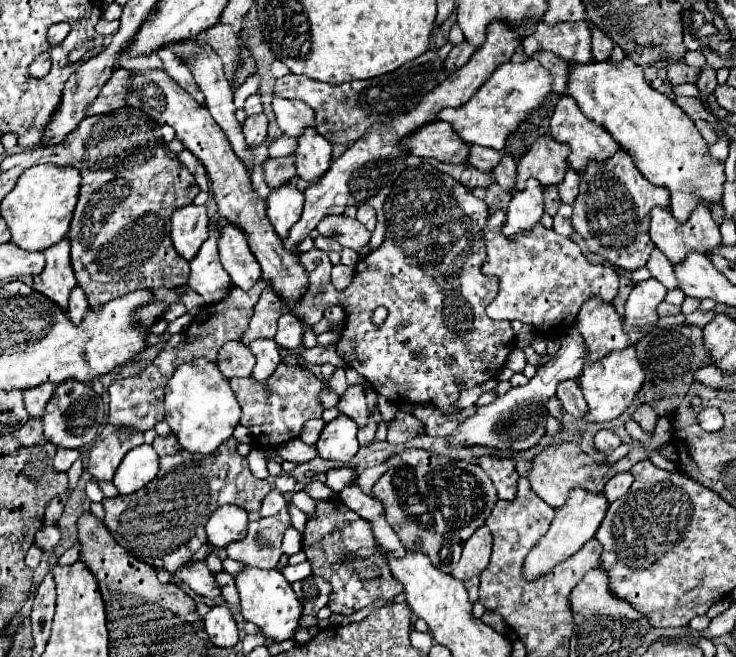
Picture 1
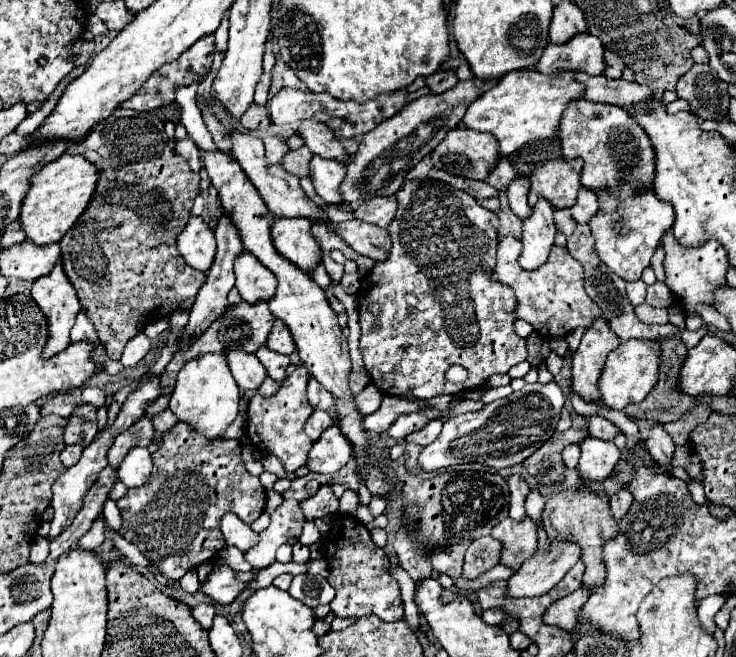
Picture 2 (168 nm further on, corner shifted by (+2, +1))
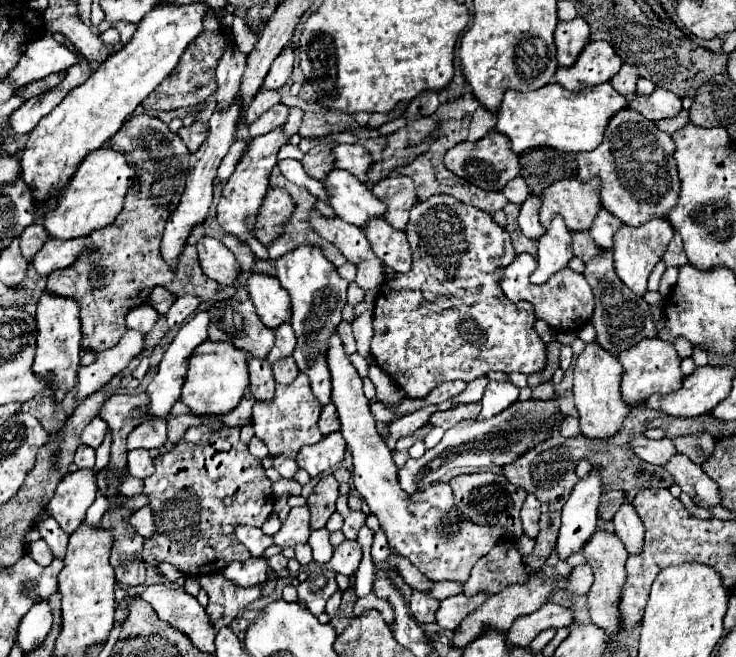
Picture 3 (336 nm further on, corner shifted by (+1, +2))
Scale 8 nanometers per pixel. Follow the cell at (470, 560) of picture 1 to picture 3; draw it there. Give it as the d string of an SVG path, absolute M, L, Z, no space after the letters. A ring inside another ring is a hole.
M500 541L494 545L490 553L478 559L478 563L472 567L470 579L464 583L464 593L500 593L506 585L512 583L524 583L526 573L522 567L522 557L516 551L512 541Z

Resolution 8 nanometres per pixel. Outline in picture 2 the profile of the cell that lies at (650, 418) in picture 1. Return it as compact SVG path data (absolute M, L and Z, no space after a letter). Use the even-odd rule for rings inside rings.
M657 424L655 428L651 428L645 446L647 446L649 454L653 456L655 464L659 464L661 468L671 466L671 462L673 462L673 454L675 454L675 444L673 444L671 436L663 430L661 424Z

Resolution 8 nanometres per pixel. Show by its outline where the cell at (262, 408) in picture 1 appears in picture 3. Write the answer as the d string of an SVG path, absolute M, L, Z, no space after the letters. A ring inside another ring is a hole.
M298 373L294 383L276 385L276 393L274 393L272 401L256 401L254 403L254 413L252 413L254 435L264 441L264 445L268 447L268 453L272 457L284 455L288 459L296 459L300 447L318 443L322 439L320 431L316 429L320 409L322 409L322 405L312 395L308 377L304 373Z

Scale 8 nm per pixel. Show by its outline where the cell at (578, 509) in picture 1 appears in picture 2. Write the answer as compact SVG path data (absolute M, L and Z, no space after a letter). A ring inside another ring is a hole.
M553 540L549 552L535 552L509 580L509 598L533 598L547 594L561 582L567 570L579 560L579 546L575 542Z

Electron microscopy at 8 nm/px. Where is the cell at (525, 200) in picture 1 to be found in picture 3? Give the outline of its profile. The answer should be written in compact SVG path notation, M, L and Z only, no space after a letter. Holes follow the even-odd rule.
M554 215L552 223L544 231L544 235L540 235L536 239L536 247L538 247L538 255L536 255L538 267L530 275L530 281L540 285L540 283L548 281L548 277L552 273L556 273L556 269L564 269L568 265L570 257L574 255L570 231L566 229L560 215Z

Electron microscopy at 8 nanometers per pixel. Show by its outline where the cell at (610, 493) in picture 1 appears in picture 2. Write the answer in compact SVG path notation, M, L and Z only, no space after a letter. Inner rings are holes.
M619 488L619 490L615 492L615 496L611 498L611 512L613 512L613 516L615 516L617 522L623 520L623 516L625 516L627 510L631 508L631 502L633 502L633 496L631 496L631 492L627 492L625 488Z

